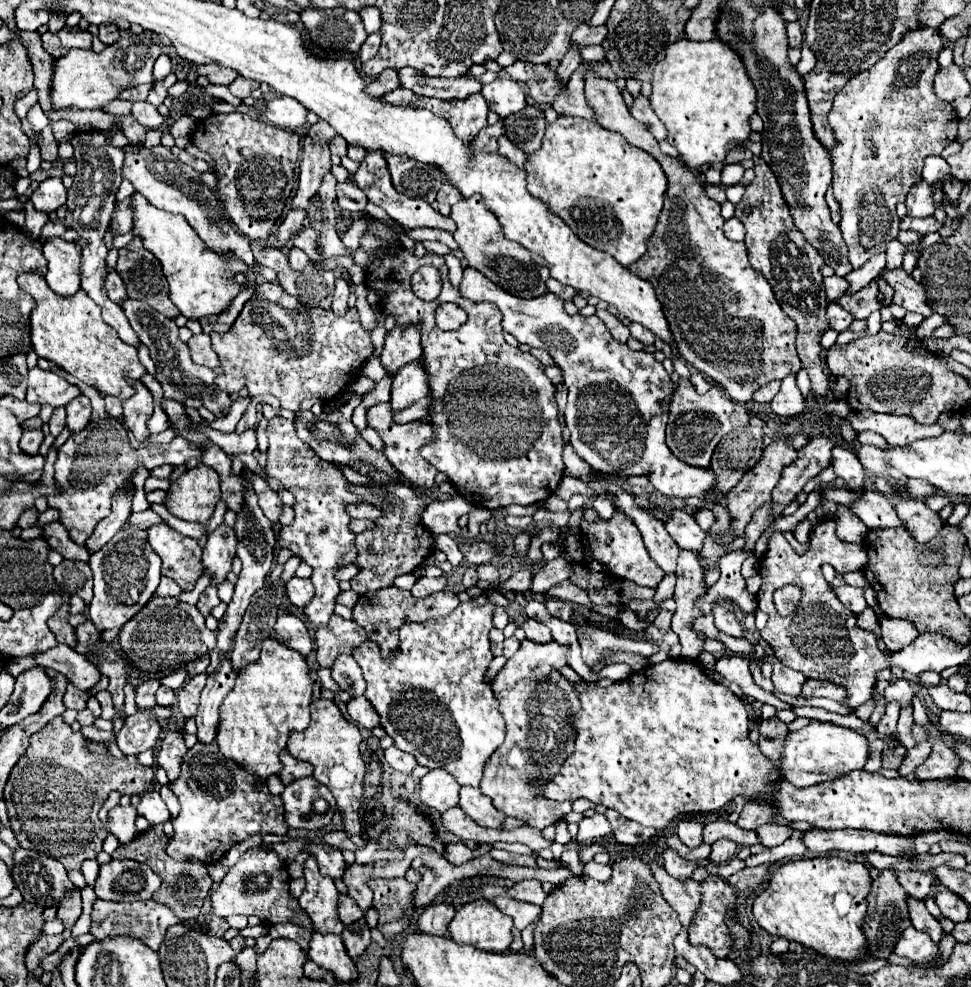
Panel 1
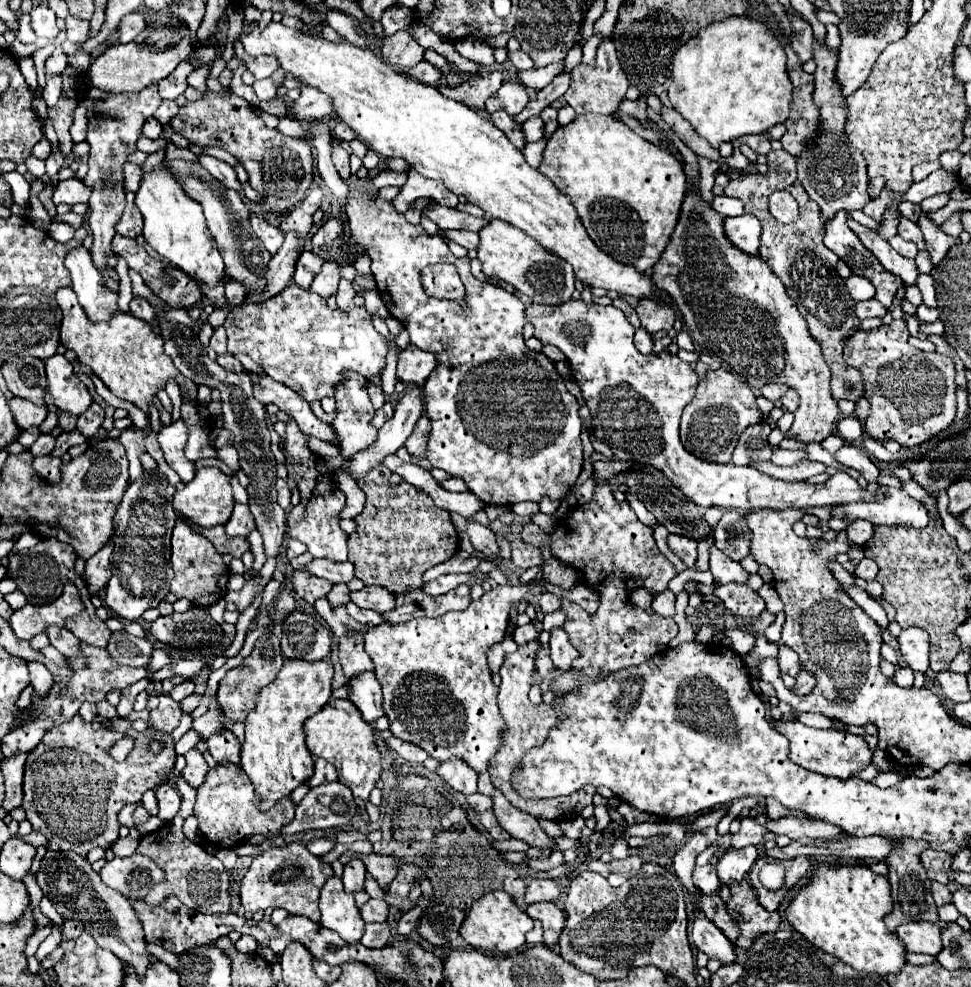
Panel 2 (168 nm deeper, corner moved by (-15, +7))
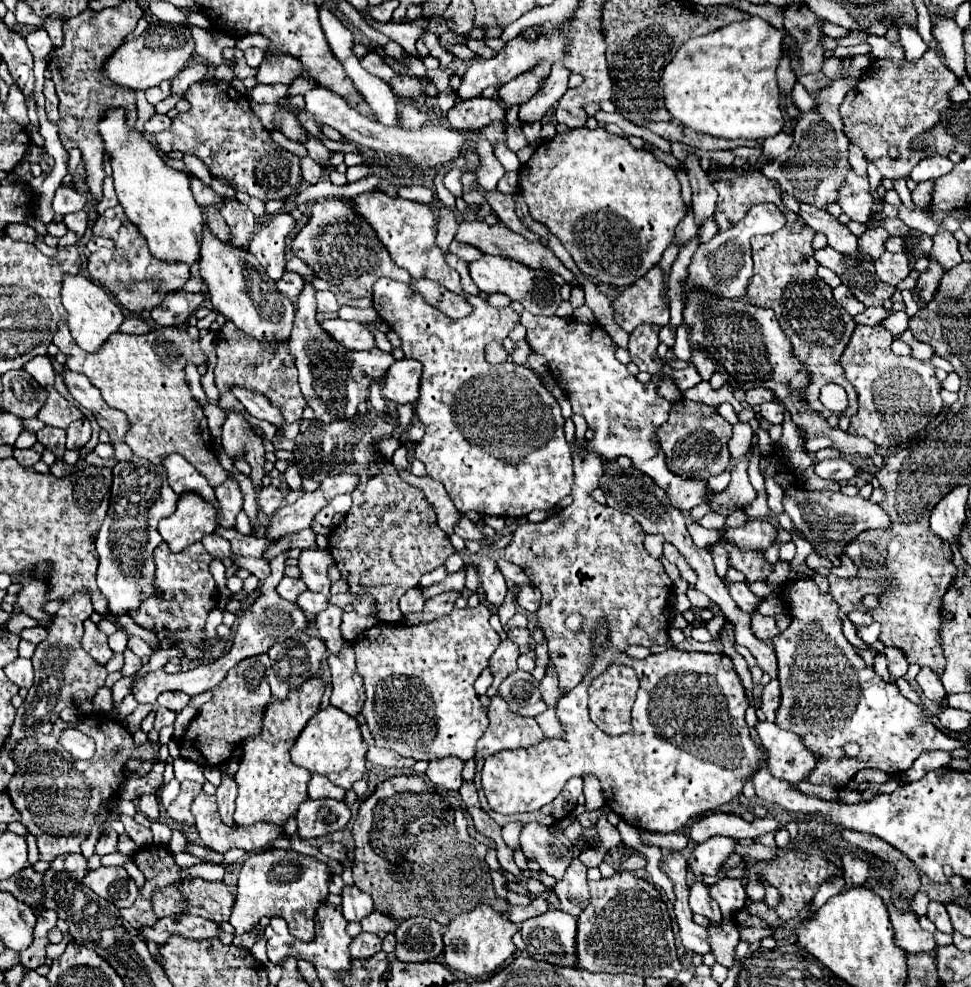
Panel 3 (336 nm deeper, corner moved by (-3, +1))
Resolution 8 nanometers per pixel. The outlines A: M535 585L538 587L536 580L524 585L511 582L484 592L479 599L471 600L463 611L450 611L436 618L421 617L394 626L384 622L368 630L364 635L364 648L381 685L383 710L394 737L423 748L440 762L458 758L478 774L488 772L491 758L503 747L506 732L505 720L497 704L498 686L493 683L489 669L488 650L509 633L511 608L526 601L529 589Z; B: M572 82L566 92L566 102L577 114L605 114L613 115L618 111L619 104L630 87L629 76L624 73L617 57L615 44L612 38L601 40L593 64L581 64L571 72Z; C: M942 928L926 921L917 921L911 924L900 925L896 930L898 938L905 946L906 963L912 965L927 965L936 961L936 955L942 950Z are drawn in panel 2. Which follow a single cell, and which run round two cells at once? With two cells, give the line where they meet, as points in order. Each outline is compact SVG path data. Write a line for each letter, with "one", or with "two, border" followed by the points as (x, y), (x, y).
A: one
B: one
C: two, border (906, 952), (912, 951), (935, 956)

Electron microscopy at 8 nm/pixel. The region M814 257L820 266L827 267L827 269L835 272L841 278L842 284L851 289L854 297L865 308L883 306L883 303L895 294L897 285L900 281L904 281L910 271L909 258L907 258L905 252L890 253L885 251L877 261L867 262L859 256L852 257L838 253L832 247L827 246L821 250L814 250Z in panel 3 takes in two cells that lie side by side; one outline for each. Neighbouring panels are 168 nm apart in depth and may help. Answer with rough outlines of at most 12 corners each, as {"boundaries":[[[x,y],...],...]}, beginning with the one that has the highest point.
{"boundaries":[[[814,250],[820,266],[835,272],[865,308],[895,294],[876,275],[874,262]],[[885,251],[874,261],[876,275],[896,287],[909,275],[905,252]]]}

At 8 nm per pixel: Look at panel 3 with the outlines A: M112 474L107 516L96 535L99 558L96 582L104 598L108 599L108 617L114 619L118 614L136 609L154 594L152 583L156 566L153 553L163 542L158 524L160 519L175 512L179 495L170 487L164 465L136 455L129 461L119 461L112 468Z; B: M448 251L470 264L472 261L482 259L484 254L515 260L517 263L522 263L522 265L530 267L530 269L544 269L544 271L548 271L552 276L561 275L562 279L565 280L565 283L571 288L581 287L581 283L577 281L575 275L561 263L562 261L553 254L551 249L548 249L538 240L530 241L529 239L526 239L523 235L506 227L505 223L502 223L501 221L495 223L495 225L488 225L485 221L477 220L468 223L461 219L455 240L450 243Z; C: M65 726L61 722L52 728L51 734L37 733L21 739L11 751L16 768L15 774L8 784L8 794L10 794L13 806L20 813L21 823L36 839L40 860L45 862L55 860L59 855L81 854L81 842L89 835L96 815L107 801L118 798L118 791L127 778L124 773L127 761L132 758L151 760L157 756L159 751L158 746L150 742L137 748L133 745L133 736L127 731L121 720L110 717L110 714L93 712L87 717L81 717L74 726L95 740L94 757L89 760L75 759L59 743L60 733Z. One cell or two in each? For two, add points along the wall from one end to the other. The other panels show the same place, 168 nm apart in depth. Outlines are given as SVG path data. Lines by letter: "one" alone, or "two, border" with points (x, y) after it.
A: one
B: two, border (455, 240), (467, 242), (484, 253)
C: one

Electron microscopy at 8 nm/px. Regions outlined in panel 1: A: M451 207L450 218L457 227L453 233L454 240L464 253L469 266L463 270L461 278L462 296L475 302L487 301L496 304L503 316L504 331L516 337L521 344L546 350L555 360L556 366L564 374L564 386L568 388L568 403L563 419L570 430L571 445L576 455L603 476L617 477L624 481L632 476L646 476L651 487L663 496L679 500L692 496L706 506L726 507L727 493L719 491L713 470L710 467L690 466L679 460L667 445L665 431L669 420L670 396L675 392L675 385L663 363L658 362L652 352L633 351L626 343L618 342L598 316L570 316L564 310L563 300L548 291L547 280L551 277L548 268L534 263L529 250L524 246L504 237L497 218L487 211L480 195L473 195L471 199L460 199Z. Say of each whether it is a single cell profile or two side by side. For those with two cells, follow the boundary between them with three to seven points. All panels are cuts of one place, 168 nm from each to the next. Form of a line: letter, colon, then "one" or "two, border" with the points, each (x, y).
A: two, border (469, 267), (481, 271), (493, 283), (511, 295), (535, 298), (548, 291)

